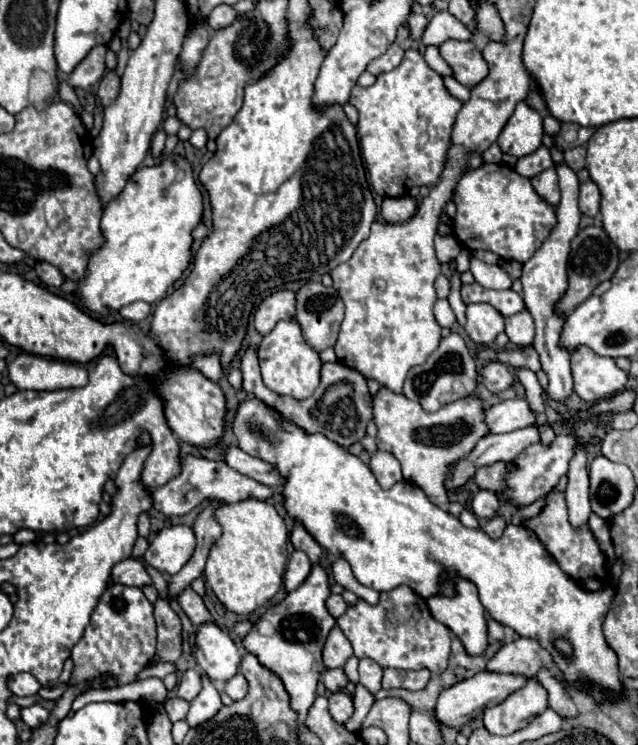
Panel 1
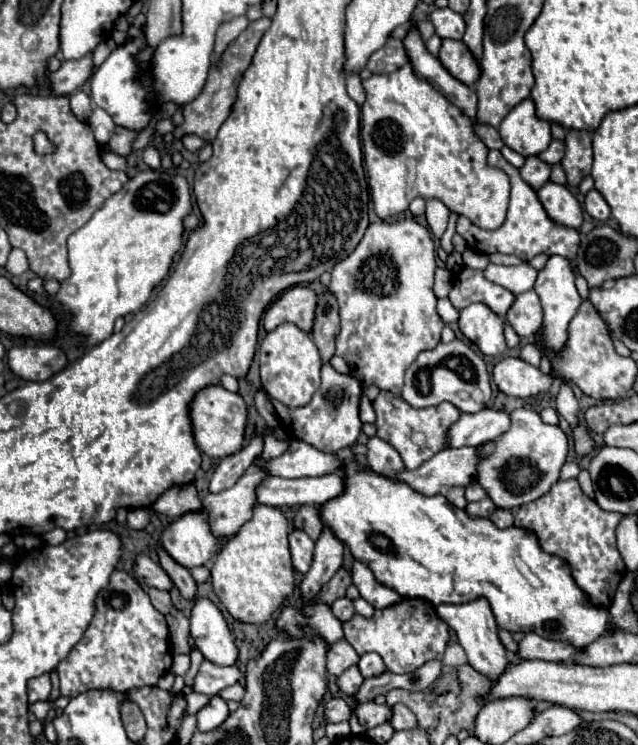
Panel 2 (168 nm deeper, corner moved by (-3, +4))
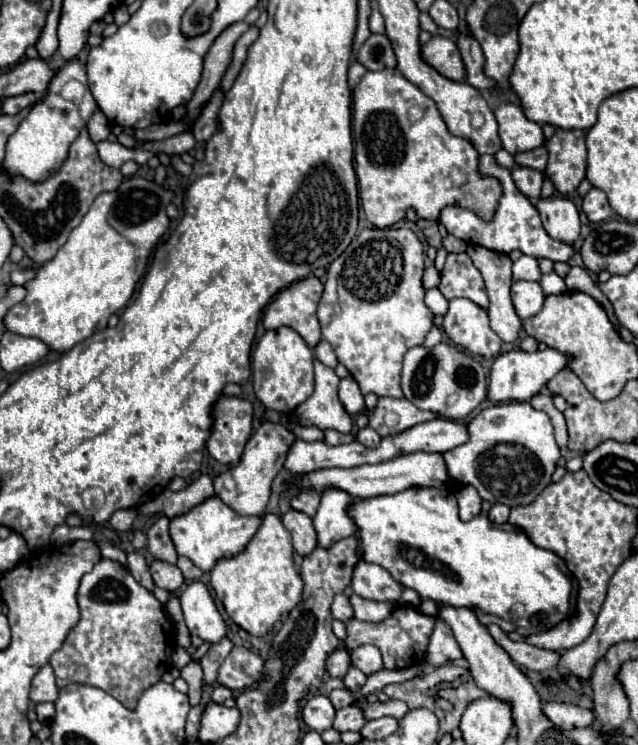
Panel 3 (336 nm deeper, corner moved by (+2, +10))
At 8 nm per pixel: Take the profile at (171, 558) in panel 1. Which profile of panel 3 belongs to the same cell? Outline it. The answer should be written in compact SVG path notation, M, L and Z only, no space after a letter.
M214 495L204 503L196 505L194 509L190 509L190 513L184 513L182 517L174 517L170 521L170 537L176 545L178 555L188 557L202 571L210 571L216 565L216 561L234 557L240 551L244 551L248 541L258 531L260 523L262 523L260 515L256 517L238 515L232 507L228 507L220 497Z

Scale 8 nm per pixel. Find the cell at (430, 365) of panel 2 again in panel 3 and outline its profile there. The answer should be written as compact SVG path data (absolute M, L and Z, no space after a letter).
M438 343L430 349L418 345L404 357L402 391L418 409L434 411L444 419L462 421L486 399L486 375L472 355L458 351L454 345Z

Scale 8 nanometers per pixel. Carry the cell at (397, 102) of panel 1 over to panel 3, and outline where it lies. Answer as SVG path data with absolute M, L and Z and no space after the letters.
M382 69L382 71L368 71L362 81L354 87L352 93L352 135L354 135L354 169L356 169L356 177L358 177L358 191L360 191L360 203L364 209L366 219L378 227L378 229L388 229L394 223L398 223L400 219L406 217L408 209L414 209L418 219L426 219L426 221L438 221L440 211L448 205L460 205L466 209L478 209L478 213L482 213L482 217L490 217L490 213L494 213L494 205L498 203L498 197L502 195L502 187L498 185L498 181L494 181L492 177L478 177L478 153L476 149L470 145L470 141L460 139L450 135L450 131L446 129L446 123L442 121L434 101L430 101L430 97L426 97L416 85L412 85L410 81L406 81L402 77L402 73L398 73L398 69Z

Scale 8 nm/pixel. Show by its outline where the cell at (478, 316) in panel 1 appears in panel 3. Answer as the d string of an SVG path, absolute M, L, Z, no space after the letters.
M466 299L450 301L448 313L442 323L446 335L456 345L464 347L472 355L492 359L500 353L502 339L490 329L488 313Z

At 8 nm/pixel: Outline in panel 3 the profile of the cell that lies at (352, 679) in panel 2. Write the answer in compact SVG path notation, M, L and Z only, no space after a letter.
M352 667L348 673L346 673L346 677L344 677L344 683L346 683L346 687L350 689L350 691L358 691L364 683L366 683L366 675L360 671L360 669L356 669L356 667Z

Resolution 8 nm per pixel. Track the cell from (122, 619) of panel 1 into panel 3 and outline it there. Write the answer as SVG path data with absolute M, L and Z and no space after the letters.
M100 559L94 565L94 569L80 579L76 599L80 607L80 621L70 629L70 633L64 639L64 645L52 655L56 685L66 687L72 683L80 683L100 687L118 701L122 701L128 709L134 709L140 695L148 687L156 685L162 679L162 675L172 667L176 635L162 603L154 597L152 591L142 587L124 565L112 559Z

